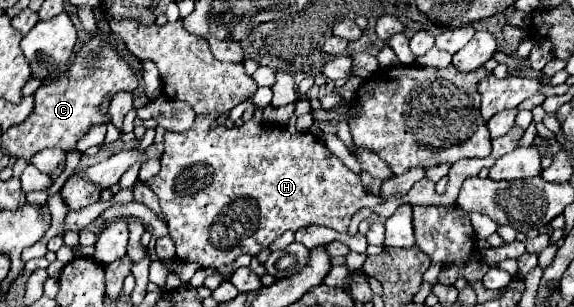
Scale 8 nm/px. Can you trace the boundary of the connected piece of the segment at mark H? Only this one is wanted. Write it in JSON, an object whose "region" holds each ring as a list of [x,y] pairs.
{"region":[[[195,116],[195,122],[185,132],[165,132],[165,152],[161,156],[161,170],[157,176],[145,182],[157,198],[165,214],[165,222],[169,228],[169,236],[177,246],[177,258],[181,262],[197,262],[201,268],[219,268],[231,264],[241,254],[259,254],[267,248],[275,238],[279,238],[287,230],[299,230],[303,226],[327,226],[337,232],[347,232],[351,216],[359,208],[369,208],[375,214],[389,218],[401,204],[443,205],[452,206],[457,203],[463,181],[477,176],[481,168],[491,168],[491,164],[513,150],[519,144],[523,132],[513,128],[507,136],[493,140],[493,152],[487,158],[459,160],[453,164],[448,173],[448,205],[446,194],[437,194],[435,184],[429,178],[419,180],[411,192],[405,196],[391,196],[389,200],[381,200],[381,196],[365,192],[359,176],[349,170],[333,152],[325,148],[325,144],[315,138],[311,132],[291,134],[285,126],[265,124],[247,120],[243,126],[227,128],[217,124],[217,116]]]}

